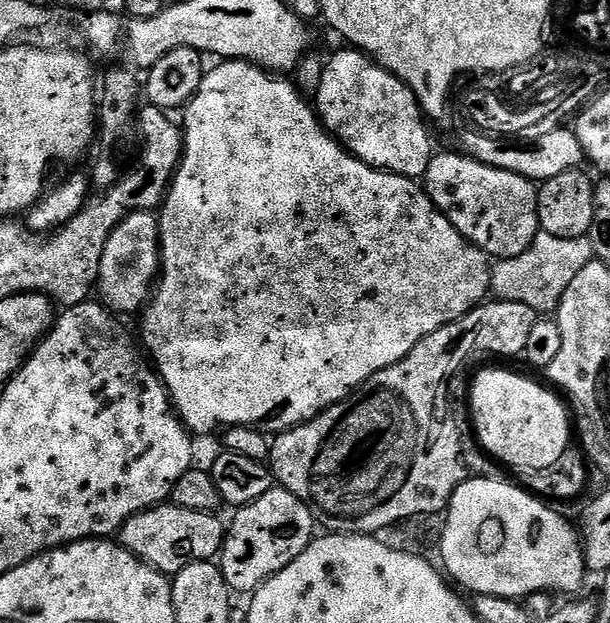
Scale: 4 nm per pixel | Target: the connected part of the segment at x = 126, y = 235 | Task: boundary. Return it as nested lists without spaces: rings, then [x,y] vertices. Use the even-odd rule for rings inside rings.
[[[129,212],[114,228],[113,234],[103,247],[102,261],[99,262],[99,278],[96,294],[99,301],[110,312],[123,316],[132,314],[147,305],[152,289],[159,275],[160,245],[159,219],[152,212]]]

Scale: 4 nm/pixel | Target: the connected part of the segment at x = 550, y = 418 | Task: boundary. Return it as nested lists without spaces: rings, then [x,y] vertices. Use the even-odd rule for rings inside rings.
[[[492,368],[478,373],[472,384],[472,420],[481,446],[515,470],[537,472],[554,466],[569,448],[570,440],[565,401],[552,392],[516,372]]]

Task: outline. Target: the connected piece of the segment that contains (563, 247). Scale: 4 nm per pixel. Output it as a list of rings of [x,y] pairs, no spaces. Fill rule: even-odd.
[[[540,231],[522,254],[492,264],[490,292],[497,300],[522,302],[522,306],[530,306],[537,314],[552,314],[560,304],[562,294],[566,294],[566,286],[570,286],[574,277],[593,260],[591,239],[582,236],[554,238],[554,234]]]

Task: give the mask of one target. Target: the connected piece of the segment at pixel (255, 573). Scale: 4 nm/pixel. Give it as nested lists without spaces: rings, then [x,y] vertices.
[[[279,486],[262,494],[262,498],[244,505],[235,515],[232,524],[230,520],[227,525],[224,545],[218,557],[220,572],[233,593],[255,592],[264,581],[290,566],[290,562],[305,552],[314,539],[312,527],[317,517],[312,509],[297,496],[290,494],[290,490]]]

